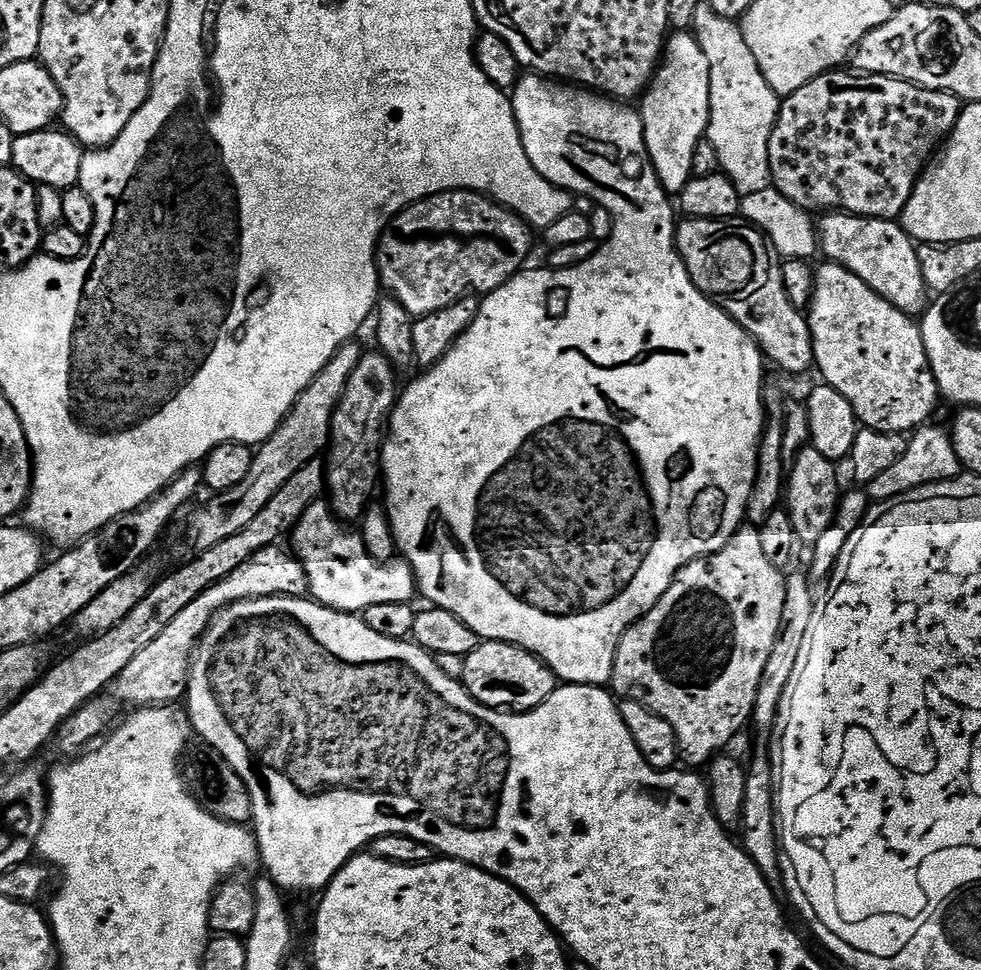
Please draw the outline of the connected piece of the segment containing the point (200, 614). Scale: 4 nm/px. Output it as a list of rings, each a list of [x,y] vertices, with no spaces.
[[[280,547],[258,550],[258,554],[246,558],[242,566],[236,567],[231,574],[226,574],[222,582],[214,582],[214,586],[202,590],[202,594],[198,594],[198,598],[194,598],[194,602],[190,602],[186,610],[180,611],[174,617],[174,622],[170,622],[170,626],[166,626],[166,630],[162,630],[162,634],[158,634],[158,638],[154,638],[150,646],[145,646],[131,660],[130,666],[126,666],[126,670],[118,674],[115,682],[108,685],[106,694],[88,701],[69,720],[64,721],[54,737],[54,744],[65,752],[65,757],[72,758],[83,753],[91,745],[88,744],[91,740],[99,741],[117,723],[116,715],[123,708],[135,710],[153,706],[172,706],[183,701],[188,690],[188,671],[194,659],[196,645],[200,643],[200,636],[208,629],[208,624],[215,618],[217,612],[226,606],[239,600],[271,596],[307,597],[306,570],[287,547],[284,547],[285,549]]]

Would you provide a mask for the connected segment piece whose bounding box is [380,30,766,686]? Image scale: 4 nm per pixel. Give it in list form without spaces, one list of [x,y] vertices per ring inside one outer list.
[[[676,30],[667,37],[663,53],[660,57],[660,63],[657,64],[656,72],[652,75],[652,81],[644,89],[642,99],[639,101],[639,103],[641,102],[640,116],[634,109],[627,108],[624,105],[627,103],[621,102],[619,99],[605,96],[583,86],[573,86],[568,82],[557,82],[555,79],[545,78],[540,74],[521,75],[516,81],[516,87],[511,89],[510,99],[512,109],[514,110],[514,118],[518,122],[520,141],[530,158],[530,162],[534,166],[534,170],[538,170],[538,174],[545,176],[556,187],[563,188],[564,191],[571,192],[576,196],[589,196],[596,205],[610,210],[610,214],[612,215],[612,233],[608,240],[603,241],[597,247],[596,253],[589,260],[582,262],[578,266],[557,269],[547,266],[532,269],[529,267],[527,270],[517,272],[504,285],[498,286],[493,292],[485,295],[480,300],[478,314],[470,322],[468,329],[450,346],[447,354],[438,363],[433,364],[431,368],[420,374],[424,376],[410,381],[405,388],[403,385],[402,391],[397,395],[396,405],[392,408],[392,414],[386,421],[386,435],[380,454],[382,492],[384,488],[384,496],[388,499],[386,511],[388,513],[388,521],[392,527],[392,534],[396,539],[396,551],[409,567],[412,568],[413,574],[416,575],[416,586],[419,595],[421,597],[424,595],[428,599],[427,603],[429,605],[441,608],[458,618],[462,618],[462,622],[466,622],[466,626],[470,626],[470,630],[474,630],[477,637],[484,640],[501,640],[507,644],[524,648],[527,652],[534,654],[538,659],[542,660],[544,665],[556,675],[557,681],[564,684],[595,684],[597,686],[604,686],[612,679],[614,658],[616,657],[616,648],[620,644],[620,635],[632,624],[636,623],[637,620],[641,620],[659,602],[662,594],[666,594],[670,582],[674,582],[678,570],[682,570],[682,566],[686,566],[698,558],[709,556],[718,550],[722,550],[722,546],[726,546],[726,542],[730,542],[732,535],[745,523],[748,503],[750,502],[750,490],[754,486],[754,478],[756,477],[756,455],[760,449],[760,436],[764,433],[764,389],[766,387],[764,368],[766,369],[766,361],[763,352],[756,347],[756,343],[752,341],[752,338],[745,334],[742,326],[738,326],[733,322],[717,304],[712,303],[709,297],[702,295],[698,290],[698,286],[694,286],[694,282],[690,278],[676,250],[678,216],[674,211],[673,201],[672,204],[668,201],[668,196],[664,193],[664,188],[666,191],[672,192],[672,194],[678,194],[688,185],[688,181],[693,179],[692,159],[694,158],[694,146],[698,146],[698,142],[705,139],[708,130],[708,118],[710,116],[709,66],[706,62],[706,56],[702,54],[701,47],[698,46],[698,42],[692,37],[691,31]]]

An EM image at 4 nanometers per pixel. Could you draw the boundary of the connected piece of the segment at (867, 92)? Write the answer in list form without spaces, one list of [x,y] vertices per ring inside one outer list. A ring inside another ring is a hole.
[[[844,70],[826,71],[818,78],[806,82],[806,86],[802,86],[802,90],[794,90],[794,94],[781,99],[780,113],[774,122],[774,130],[770,134],[768,146],[768,166],[772,176],[771,187],[780,191],[794,206],[803,208],[809,214],[843,212],[849,216],[867,216],[869,220],[896,220],[903,217],[906,202],[914,190],[920,173],[929,163],[930,157],[941,147],[942,141],[956,125],[956,120],[962,111],[962,101],[949,92],[935,92],[929,88],[918,88],[909,80],[896,80],[892,76],[870,76],[842,71]]]

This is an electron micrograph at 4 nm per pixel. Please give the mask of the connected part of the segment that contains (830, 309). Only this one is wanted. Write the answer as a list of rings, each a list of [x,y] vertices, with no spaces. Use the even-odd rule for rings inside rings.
[[[824,262],[820,269],[815,269],[811,285],[812,294],[806,309],[806,319],[808,321],[808,330],[812,335],[814,368],[817,373],[820,371],[824,375],[821,376],[823,383],[834,386],[834,390],[838,390],[838,394],[843,394],[850,401],[850,406],[854,406],[854,414],[860,419],[863,427],[873,428],[879,432],[908,434],[927,425],[933,419],[931,416],[932,411],[936,408],[936,400],[938,401],[938,389],[934,374],[928,366],[928,355],[926,354],[926,346],[922,342],[919,323],[913,317],[907,316],[902,310],[898,310],[890,302],[886,302],[886,298],[882,298],[874,290],[870,290],[870,286],[866,286],[866,282],[862,282],[862,278],[858,278],[858,274],[846,270],[841,264]]]

